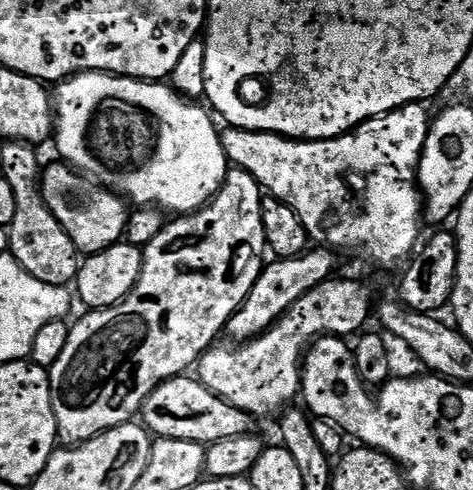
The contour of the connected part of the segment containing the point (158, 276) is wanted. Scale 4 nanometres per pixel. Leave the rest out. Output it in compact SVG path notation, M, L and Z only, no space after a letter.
M231 167L227 172L227 180L223 182L223 188L216 193L215 198L207 206L202 207L200 211L193 211L189 215L172 218L170 220L171 224L168 222L156 230L153 241L147 243L147 246L143 248L141 277L137 281L135 288L120 303L112 307L88 310L86 313L83 313L87 315L81 316L76 323L72 322L70 324L69 342L65 345L65 350L61 353L61 357L57 357L55 364L49 368L53 413L57 417L60 444L74 445L76 443L84 443L109 429L113 429L117 425L132 422L140 414L143 402L166 379L174 379L177 375L190 372L198 364L199 358L211 350L213 344L218 340L215 338L219 334L221 336L224 334L227 322L233 317L241 304L246 301L246 298L249 297L250 290L253 289L254 283L264 269L265 259L262 259L262 255L268 254L269 251L267 238L265 237L265 225L263 224L264 198L265 192L253 176L242 171L240 167Z

